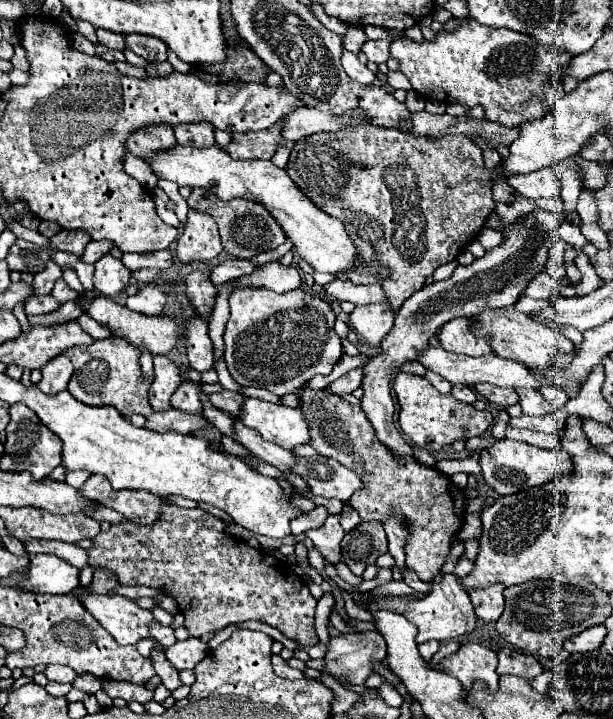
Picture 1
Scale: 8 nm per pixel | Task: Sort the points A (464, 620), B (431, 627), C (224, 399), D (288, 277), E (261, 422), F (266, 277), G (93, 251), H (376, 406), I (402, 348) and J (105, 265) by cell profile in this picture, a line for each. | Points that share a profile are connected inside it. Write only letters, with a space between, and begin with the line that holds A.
A B
C
D F
E
G
H I
J

